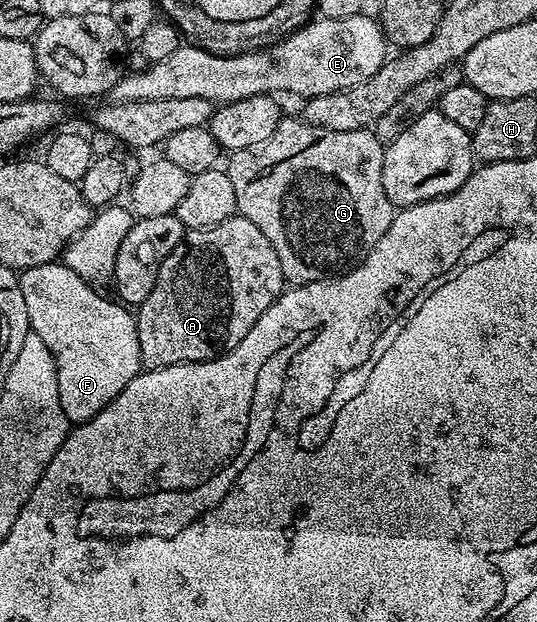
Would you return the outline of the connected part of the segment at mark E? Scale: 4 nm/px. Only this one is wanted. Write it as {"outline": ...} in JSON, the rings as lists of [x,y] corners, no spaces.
{"outline":[[[368,16],[312,19],[304,28],[288,34],[267,49],[255,49],[253,53],[240,53],[237,57],[215,57],[205,49],[184,43],[167,59],[129,72],[129,77],[128,74],[121,76],[110,90],[110,97],[113,101],[206,99],[227,103],[259,93],[293,93],[299,99],[330,95],[330,91],[342,91],[370,79],[389,56],[390,45],[379,20]]]}

